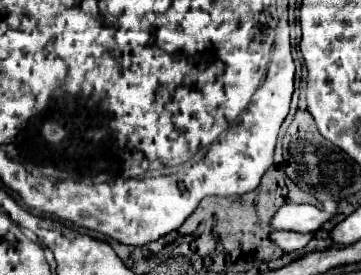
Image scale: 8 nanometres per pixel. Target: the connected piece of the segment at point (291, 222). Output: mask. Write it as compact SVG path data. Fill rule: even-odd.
M284 204L274 220L272 226L278 230L294 230L294 232L316 232L328 222L332 216L324 210L318 210L310 204Z

